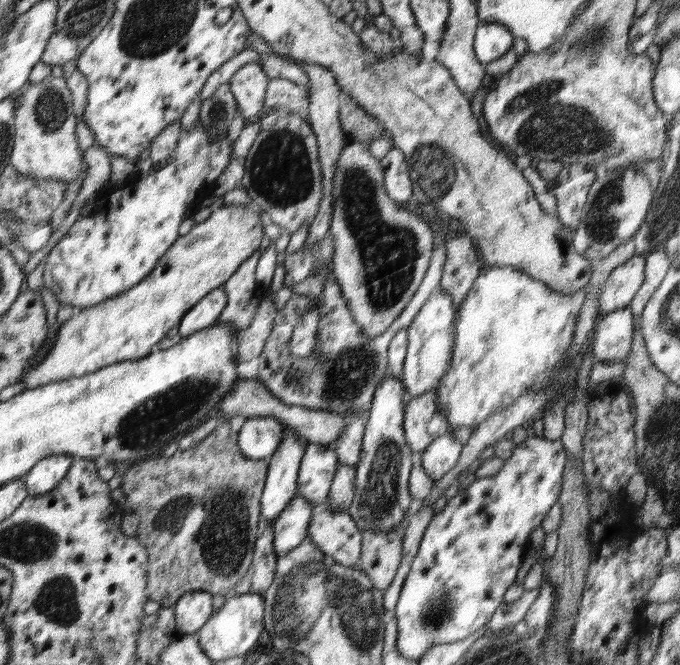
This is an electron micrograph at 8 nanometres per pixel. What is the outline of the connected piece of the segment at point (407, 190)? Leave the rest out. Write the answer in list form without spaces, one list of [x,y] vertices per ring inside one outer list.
[[[392,147],[381,158],[381,166],[384,166],[385,189],[391,200],[401,204],[406,203],[414,194],[406,155],[401,150]]]

